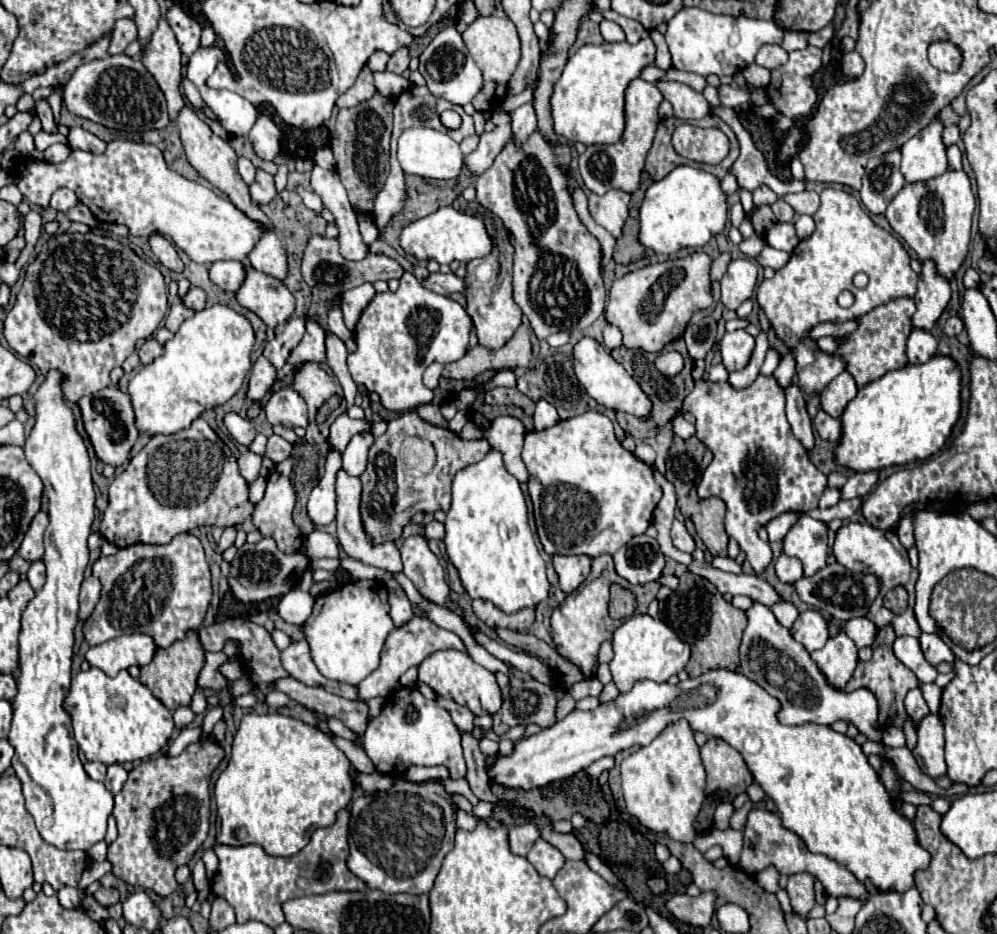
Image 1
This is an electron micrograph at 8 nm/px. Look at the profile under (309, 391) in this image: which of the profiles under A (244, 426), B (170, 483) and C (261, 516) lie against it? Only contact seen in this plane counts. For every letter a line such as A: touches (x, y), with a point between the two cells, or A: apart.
A: apart
B: apart
C: apart

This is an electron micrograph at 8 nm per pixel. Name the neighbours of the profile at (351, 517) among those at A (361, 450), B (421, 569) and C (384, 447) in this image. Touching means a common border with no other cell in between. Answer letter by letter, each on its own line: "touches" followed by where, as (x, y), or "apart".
A: touches (348, 474)
B: touches (401, 560)
C: touches (363, 521)

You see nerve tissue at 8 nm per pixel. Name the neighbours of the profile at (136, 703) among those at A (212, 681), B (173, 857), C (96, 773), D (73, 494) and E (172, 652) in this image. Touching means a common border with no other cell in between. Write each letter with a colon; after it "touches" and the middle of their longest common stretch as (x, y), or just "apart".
A: apart
B: touches (153, 755)
C: touches (98, 761)
D: touches (69, 715)
E: touches (155, 696)

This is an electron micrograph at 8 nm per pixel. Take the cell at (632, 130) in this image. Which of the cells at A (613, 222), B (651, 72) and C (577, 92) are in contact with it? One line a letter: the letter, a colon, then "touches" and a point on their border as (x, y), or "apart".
A: touches (610, 191)
B: touches (647, 80)
C: touches (624, 115)

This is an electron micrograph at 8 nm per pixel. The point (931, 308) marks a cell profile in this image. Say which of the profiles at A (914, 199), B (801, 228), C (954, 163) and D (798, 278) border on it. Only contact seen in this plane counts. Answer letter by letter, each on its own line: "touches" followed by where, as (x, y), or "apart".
A: touches (935, 270)
B: apart
C: apart
D: touches (916, 285)

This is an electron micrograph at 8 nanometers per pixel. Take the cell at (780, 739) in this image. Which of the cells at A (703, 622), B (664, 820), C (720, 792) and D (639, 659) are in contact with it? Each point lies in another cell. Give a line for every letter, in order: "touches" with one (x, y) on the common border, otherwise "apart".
A: touches (713, 669)
B: touches (666, 728)
C: touches (737, 750)
D: touches (642, 680)

